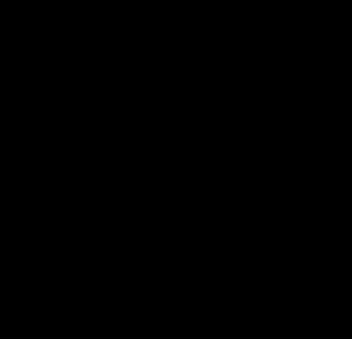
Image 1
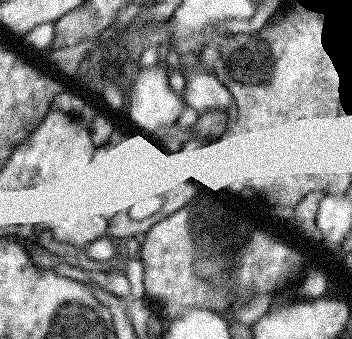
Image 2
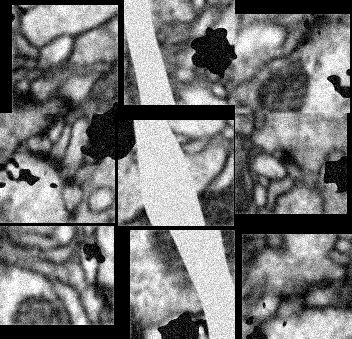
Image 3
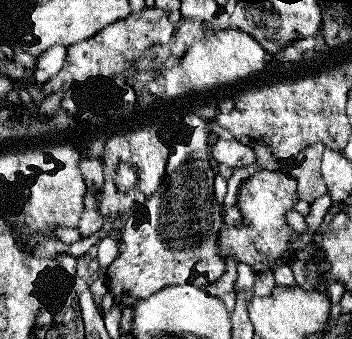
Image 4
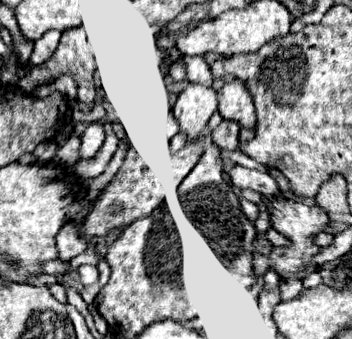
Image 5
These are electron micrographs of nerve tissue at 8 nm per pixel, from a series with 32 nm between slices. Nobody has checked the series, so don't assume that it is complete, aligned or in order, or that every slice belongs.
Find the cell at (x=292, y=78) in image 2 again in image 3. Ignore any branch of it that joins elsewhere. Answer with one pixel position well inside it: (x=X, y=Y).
(x=316, y=109)

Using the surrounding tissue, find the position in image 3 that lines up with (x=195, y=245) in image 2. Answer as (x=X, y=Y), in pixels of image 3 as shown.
(x=166, y=256)

